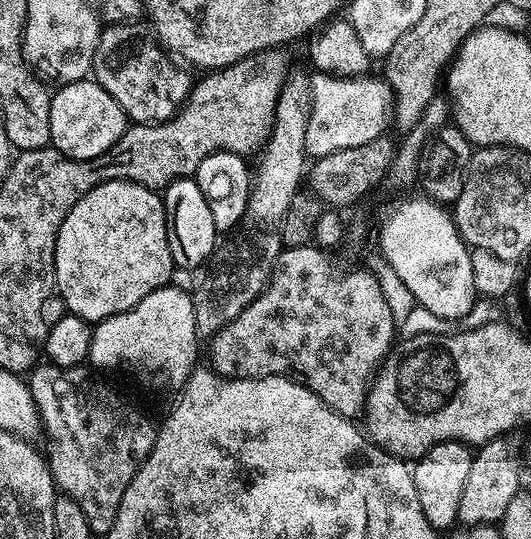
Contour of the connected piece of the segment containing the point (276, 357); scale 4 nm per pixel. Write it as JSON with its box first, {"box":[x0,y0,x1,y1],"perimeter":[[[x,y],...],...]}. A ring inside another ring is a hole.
{"box":[210,244,398,420],"perimeter":[[[315,244],[289,246],[281,249],[276,258],[276,269],[272,272],[267,288],[237,318],[230,320],[230,324],[226,324],[218,333],[212,335],[210,339],[210,345],[212,345],[210,366],[223,378],[265,378],[275,374],[280,374],[284,378],[292,378],[295,382],[300,382],[306,388],[310,388],[314,392],[314,396],[318,396],[330,409],[338,412],[343,418],[356,420],[359,419],[359,414],[361,417],[365,413],[368,396],[372,392],[381,367],[389,355],[393,353],[392,341],[398,338],[398,323],[394,316],[390,314],[389,305],[386,304],[386,299],[382,296],[381,285],[378,284],[375,276],[366,270],[363,265],[351,266],[350,263],[343,262],[342,259],[335,258],[332,254],[335,253]]]}

